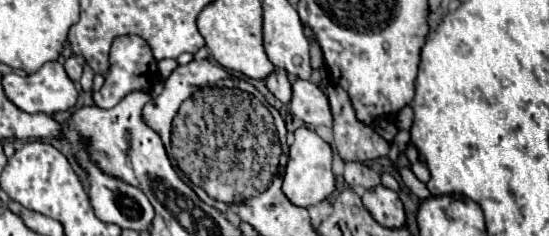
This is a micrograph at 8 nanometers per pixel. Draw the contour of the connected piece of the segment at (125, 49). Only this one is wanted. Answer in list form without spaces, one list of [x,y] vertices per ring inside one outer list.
[[[126,35],[126,37],[118,37],[112,45],[110,51],[110,71],[106,75],[106,83],[98,93],[94,95],[94,103],[102,105],[104,109],[114,107],[126,93],[134,91],[134,89],[152,89],[152,81],[158,79],[158,71],[156,71],[156,59],[150,53],[150,47],[146,45],[146,41],[142,41],[140,37],[134,35]]]

